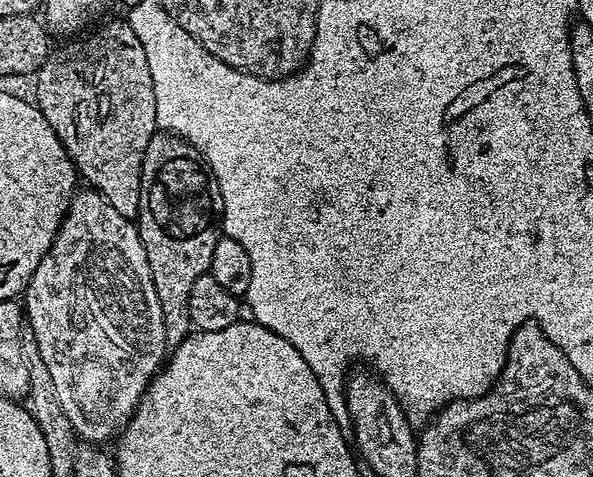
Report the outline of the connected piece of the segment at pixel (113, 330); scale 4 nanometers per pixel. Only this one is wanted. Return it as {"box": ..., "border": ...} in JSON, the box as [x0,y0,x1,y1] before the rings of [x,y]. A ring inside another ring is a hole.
{"box":[24,188,168,444],"border":[[[82,188],[74,195],[70,201],[68,212],[60,224],[60,228],[54,234],[52,248],[36,264],[36,272],[32,272],[30,283],[26,285],[24,291],[24,314],[28,319],[29,333],[33,334],[36,340],[36,348],[40,348],[40,356],[44,360],[44,368],[48,368],[48,373],[52,376],[52,384],[56,387],[56,400],[60,408],[68,416],[72,424],[75,435],[86,444],[106,444],[115,436],[122,433],[130,417],[133,416],[142,394],[150,387],[154,375],[162,369],[164,359],[168,354],[168,347],[164,340],[164,320],[160,316],[160,300],[156,300],[156,284],[152,284],[152,272],[148,268],[148,256],[144,256],[144,244],[138,235],[138,227],[127,216],[120,215],[112,204],[98,190],[93,188]]]}

